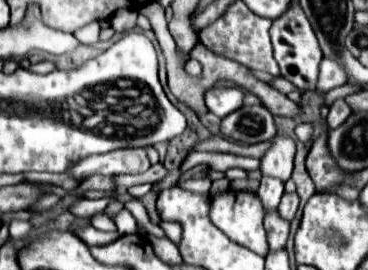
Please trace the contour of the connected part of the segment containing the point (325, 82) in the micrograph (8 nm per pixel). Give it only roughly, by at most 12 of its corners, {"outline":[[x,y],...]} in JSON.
{"outline":[[336,58],[320,64],[318,92],[328,92],[348,82],[346,68]]}

